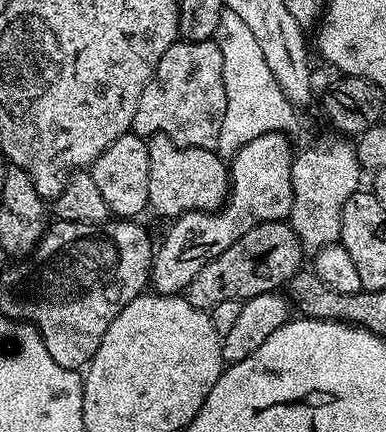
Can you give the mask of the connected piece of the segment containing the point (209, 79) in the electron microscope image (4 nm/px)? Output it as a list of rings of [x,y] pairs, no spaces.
[[[178,39],[159,58],[159,66],[147,82],[143,94],[139,94],[139,106],[135,106],[132,131],[142,138],[166,136],[184,148],[216,149],[219,130],[223,130],[223,114],[227,114],[227,90],[223,82],[223,54],[216,39],[182,40]]]

